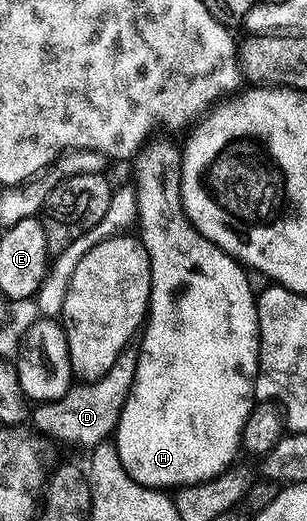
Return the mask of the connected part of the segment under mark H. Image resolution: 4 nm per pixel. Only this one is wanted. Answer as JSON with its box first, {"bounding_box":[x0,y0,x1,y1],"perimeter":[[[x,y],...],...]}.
{"bounding_box":[114,142,260,490],"perimeter":[[[150,142],[144,146],[134,157],[136,164],[136,180],[134,186],[137,190],[137,200],[139,202],[138,221],[139,240],[144,243],[144,248],[150,258],[150,274],[152,275],[152,296],[148,299],[148,314],[146,323],[142,328],[142,335],[139,337],[138,345],[140,357],[138,358],[137,373],[134,374],[133,388],[126,398],[125,405],[122,406],[121,417],[118,418],[114,433],[114,443],[116,453],[130,478],[134,478],[140,484],[145,484],[147,488],[159,488],[161,490],[177,490],[186,487],[188,484],[204,483],[222,475],[233,467],[232,459],[236,452],[241,451],[240,435],[242,426],[246,426],[248,416],[254,407],[254,385],[256,374],[260,370],[260,331],[258,330],[258,316],[256,314],[257,293],[252,292],[252,284],[248,281],[249,273],[243,264],[233,256],[228,256],[214,242],[210,242],[195,228],[184,209],[182,202],[182,170],[180,162],[182,152],[179,147],[174,148],[170,144],[155,144]]]}

